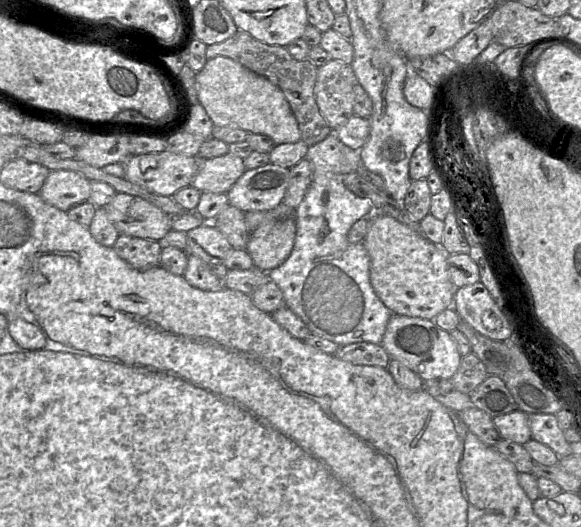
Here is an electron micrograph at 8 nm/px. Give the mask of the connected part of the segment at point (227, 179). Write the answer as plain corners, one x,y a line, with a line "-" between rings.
230,152
210,159
200,159
200,168
191,186
201,192
227,193
245,171
244,159

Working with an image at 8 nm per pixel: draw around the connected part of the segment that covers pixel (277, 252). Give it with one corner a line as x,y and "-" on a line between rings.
294,217
263,222
250,233
245,250
256,268
269,272
288,259
294,248
295,238

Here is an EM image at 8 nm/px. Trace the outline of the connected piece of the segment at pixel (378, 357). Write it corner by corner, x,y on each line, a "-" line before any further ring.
358,342
340,347
334,356
355,365
379,366
382,368
387,368
391,360
382,344
370,342

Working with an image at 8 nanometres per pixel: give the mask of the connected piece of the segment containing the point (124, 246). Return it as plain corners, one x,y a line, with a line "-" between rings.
120,235
113,249
121,259
137,270
160,266
162,247
158,241

